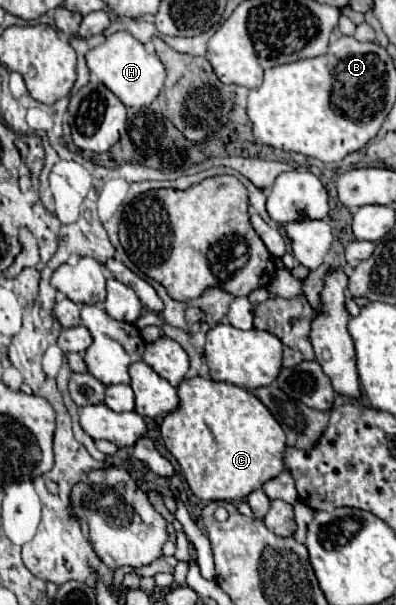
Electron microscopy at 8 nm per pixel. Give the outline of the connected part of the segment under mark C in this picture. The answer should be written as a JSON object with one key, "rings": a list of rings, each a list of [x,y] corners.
{"rings":[[[192,377],[178,385],[178,407],[168,413],[160,425],[166,449],[176,457],[180,469],[192,489],[202,501],[240,501],[254,489],[260,489],[268,479],[276,477],[282,469],[282,451],[286,435],[272,413],[244,387],[232,383],[218,383],[212,379]]]}

